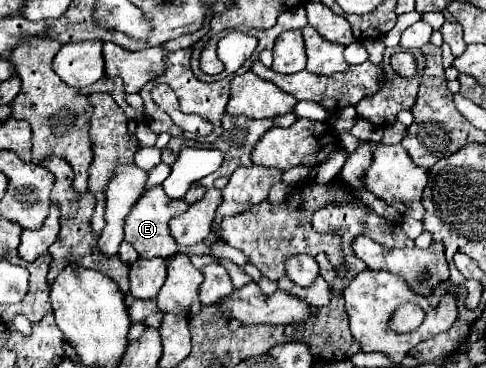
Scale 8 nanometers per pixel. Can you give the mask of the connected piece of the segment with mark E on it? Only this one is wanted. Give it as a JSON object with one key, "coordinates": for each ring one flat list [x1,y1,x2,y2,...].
{"coordinates":[[151,187,143,193,143,197,137,201,137,205,131,209,127,223,125,223,125,241,131,243,137,253,145,259,151,257,169,257,173,253,177,253,177,243,171,237,169,231,169,221,181,213,185,213,189,205,183,199,169,199,163,191,163,187]]}

